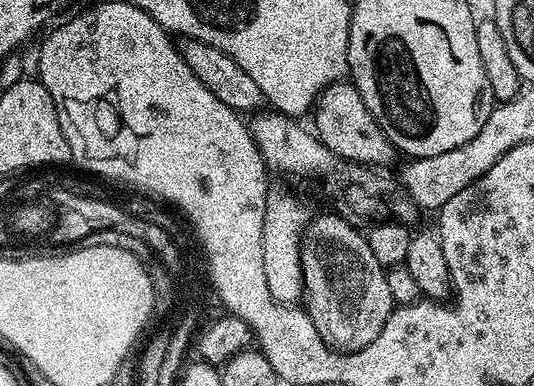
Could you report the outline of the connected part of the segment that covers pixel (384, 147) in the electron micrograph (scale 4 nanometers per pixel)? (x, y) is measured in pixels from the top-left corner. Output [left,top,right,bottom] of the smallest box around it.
[311,79,395,167]

